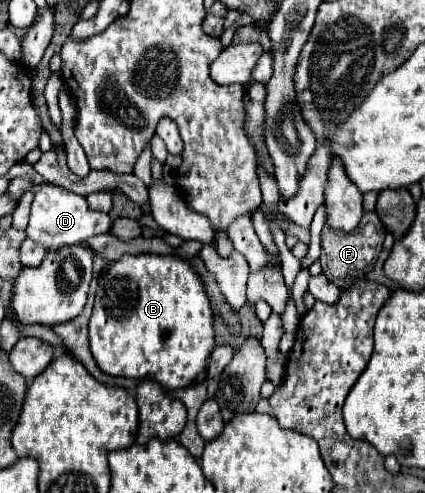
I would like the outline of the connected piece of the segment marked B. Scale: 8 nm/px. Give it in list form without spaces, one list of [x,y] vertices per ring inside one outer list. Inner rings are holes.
[[[124,255],[108,263],[98,279],[94,311],[90,317],[90,351],[98,367],[116,377],[152,379],[164,389],[188,387],[206,369],[214,339],[214,313],[196,269],[176,255]]]

